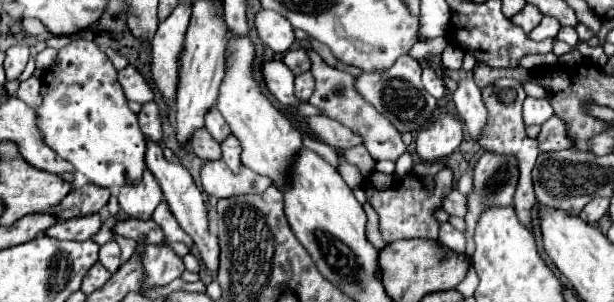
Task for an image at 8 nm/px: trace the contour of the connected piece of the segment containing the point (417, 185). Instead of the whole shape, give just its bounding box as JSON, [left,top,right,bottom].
[363,168,453,242]

